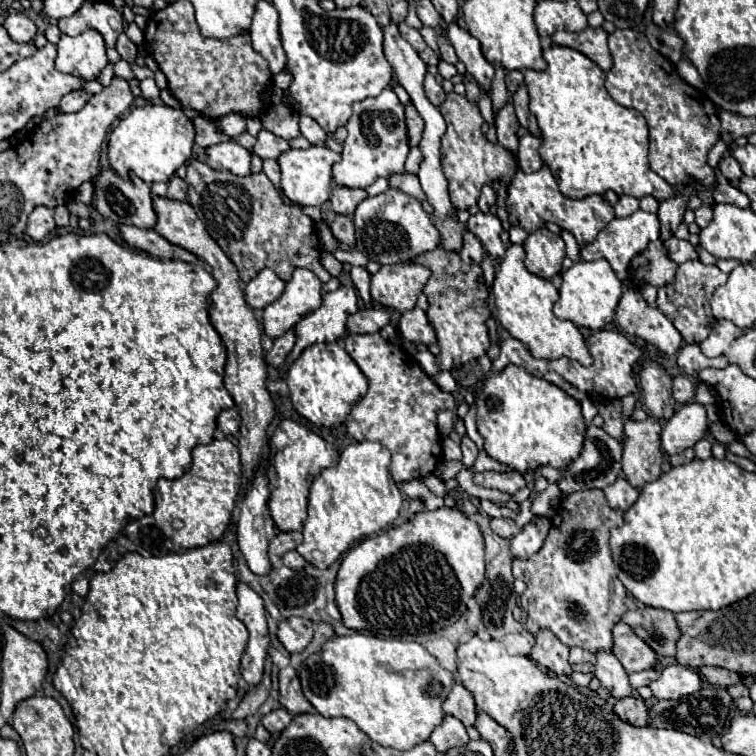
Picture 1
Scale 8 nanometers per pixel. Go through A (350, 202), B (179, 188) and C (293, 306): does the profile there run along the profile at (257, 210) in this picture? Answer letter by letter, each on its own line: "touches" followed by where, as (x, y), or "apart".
A: apart
B: touches (186, 190)
C: touches (306, 269)

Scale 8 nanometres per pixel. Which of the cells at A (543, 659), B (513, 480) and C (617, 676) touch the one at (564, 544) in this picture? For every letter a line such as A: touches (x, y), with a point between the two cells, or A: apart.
A: touches (554, 635)
B: apart
C: touches (602, 648)

